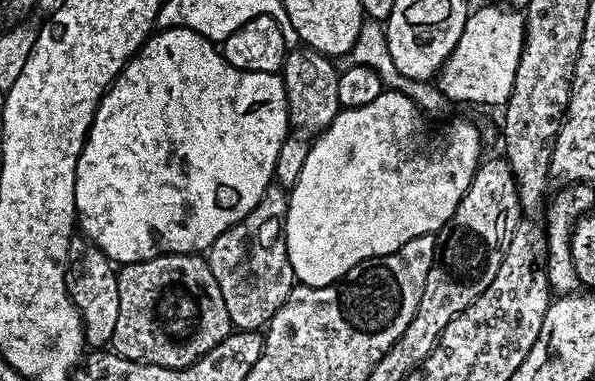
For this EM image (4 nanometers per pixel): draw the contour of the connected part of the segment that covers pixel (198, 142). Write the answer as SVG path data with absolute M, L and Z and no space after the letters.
M165 27L157 30L148 36L148 39L140 46L129 63L122 69L122 73L118 73L118 77L109 85L107 93L102 97L102 101L96 110L96 116L92 122L92 128L88 130L88 140L84 143L82 153L78 157L78 165L76 166L76 188L74 189L74 197L76 198L76 218L78 220L79 230L84 230L85 240L91 241L97 249L102 253L106 253L106 257L112 260L113 264L123 265L125 263L137 263L138 261L146 261L153 259L159 255L190 255L193 253L207 252L214 241L218 241L218 237L222 237L222 233L226 233L226 229L230 229L238 221L242 221L242 217L246 217L246 213L250 213L250 209L254 209L254 205L258 205L258 201L262 197L262 193L266 193L266 189L273 186L274 176L276 173L276 162L278 161L278 149L282 149L282 141L290 133L290 124L288 121L288 102L286 101L286 89L284 88L283 78L277 73L254 73L253 71L243 71L242 69L234 69L234 65L230 65L230 61L226 61L222 54L221 48L213 43L211 39L202 37L202 33L194 33L194 29L186 29L185 27Z

